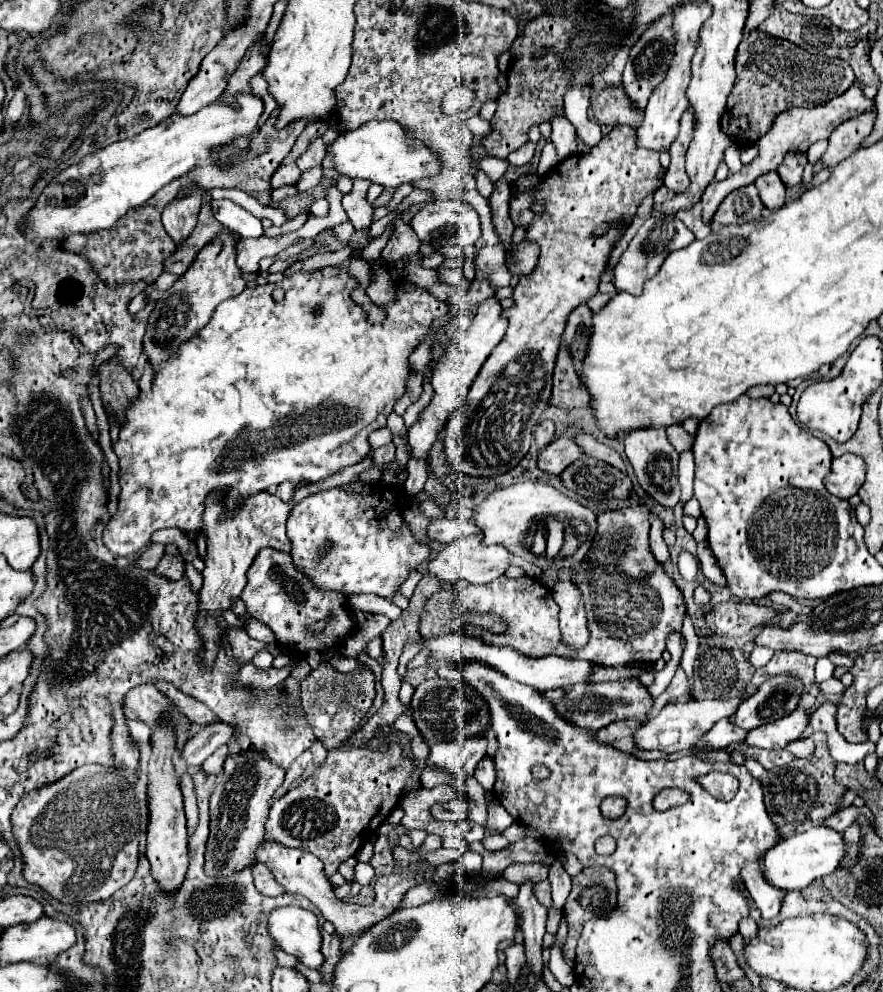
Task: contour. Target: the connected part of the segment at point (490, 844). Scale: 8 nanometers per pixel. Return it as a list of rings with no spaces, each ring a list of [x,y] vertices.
[[[502,834],[485,836],[482,843],[489,851],[501,850],[509,845],[509,841]]]

